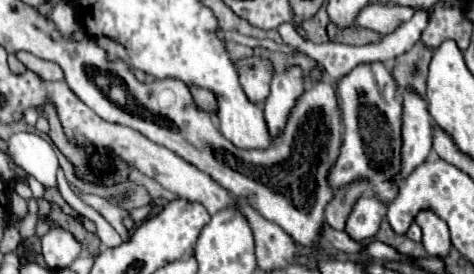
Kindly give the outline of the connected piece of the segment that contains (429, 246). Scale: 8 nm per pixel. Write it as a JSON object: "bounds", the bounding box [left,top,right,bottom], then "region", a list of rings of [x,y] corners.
{"bounds":[416,208,452,256],"region":[[[428,208],[418,212],[416,222],[424,232],[422,244],[424,244],[426,252],[432,254],[432,256],[446,256],[450,246],[452,246],[446,222],[440,216],[436,216],[432,210],[428,210]]]}

